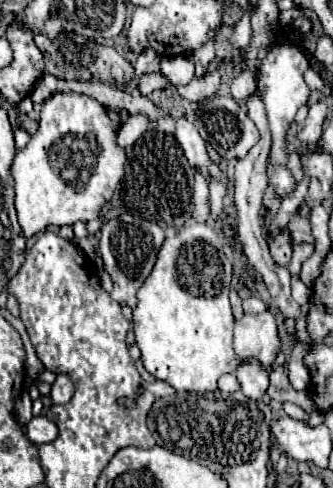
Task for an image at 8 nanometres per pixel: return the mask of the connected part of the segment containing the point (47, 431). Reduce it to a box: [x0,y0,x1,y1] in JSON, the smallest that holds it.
[27,416,59,444]

